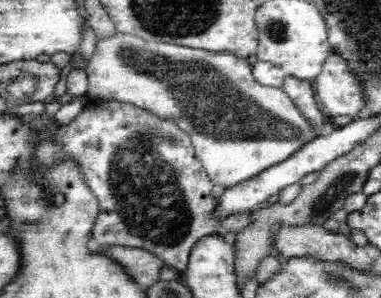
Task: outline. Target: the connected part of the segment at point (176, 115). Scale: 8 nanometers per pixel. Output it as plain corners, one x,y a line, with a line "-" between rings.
117,32
114,37
98,41
85,74
86,97
90,101
106,98
131,103
175,123
190,137
196,159
207,171
212,186
222,186
224,190
243,183
272,165
282,164
304,144
319,138
326,131
319,131
308,123
282,88
260,85
253,77
246,58
228,52
209,52
183,45
144,41
135,34

